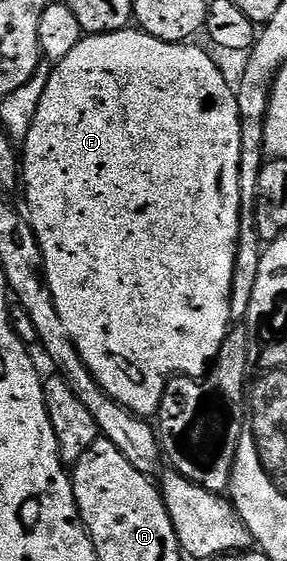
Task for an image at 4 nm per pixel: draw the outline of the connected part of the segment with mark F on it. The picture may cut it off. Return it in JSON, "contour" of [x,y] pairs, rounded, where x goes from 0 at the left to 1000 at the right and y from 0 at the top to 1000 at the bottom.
{"contour":[[[481,52],[383,55],[362,62],[303,62],[268,80],[268,87],[251,87],[223,105],[202,107],[174,121],[167,150],[143,169],[139,187],[129,189],[129,201],[115,209],[111,228],[101,230],[94,248],[73,255],[73,333],[80,326],[80,340],[94,346],[87,381],[108,405],[122,410],[122,430],[150,453],[150,478],[164,488],[164,512],[185,522],[185,537],[199,544],[199,560],[213,563],[213,574],[226,578],[226,588],[237,590],[240,601],[254,601],[254,615],[268,615],[268,629],[282,629],[282,636],[296,643],[310,665],[324,665],[338,686],[352,686],[352,693],[366,693],[366,701],[380,701],[380,708],[394,708],[425,725],[449,729],[470,740],[502,743],[526,743],[540,731],[551,734],[571,724],[568,702],[582,697],[582,674],[592,668],[669,668],[679,679],[704,677],[707,670],[735,660],[735,649],[760,636],[770,615],[784,608],[794,588],[812,576],[801,561],[801,529],[805,510],[812,508],[812,472],[819,471],[826,430],[833,428],[833,374],[840,373],[840,330],[833,328],[833,303],[840,301],[840,209],[826,194],[822,157],[808,150],[805,155],[791,150],[791,141],[777,135],[774,123],[700,86],[676,84],[679,80],[666,73],[578,77]]]}

